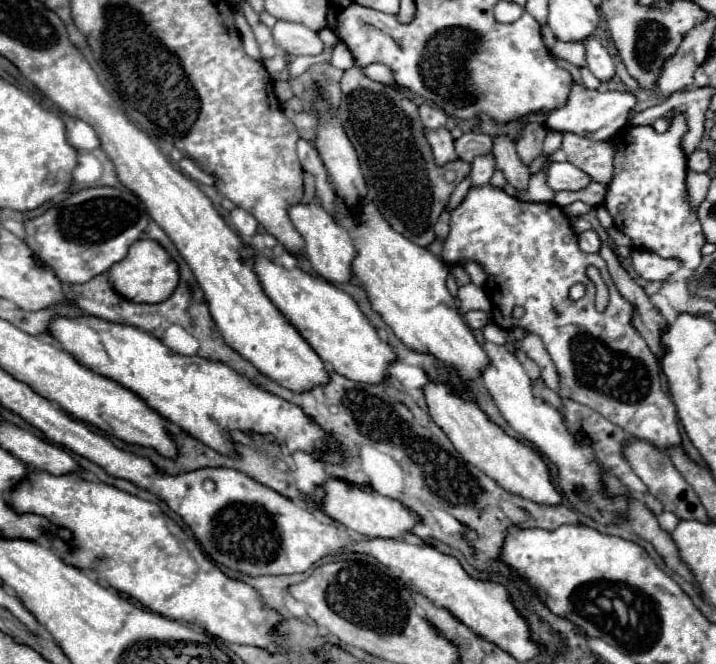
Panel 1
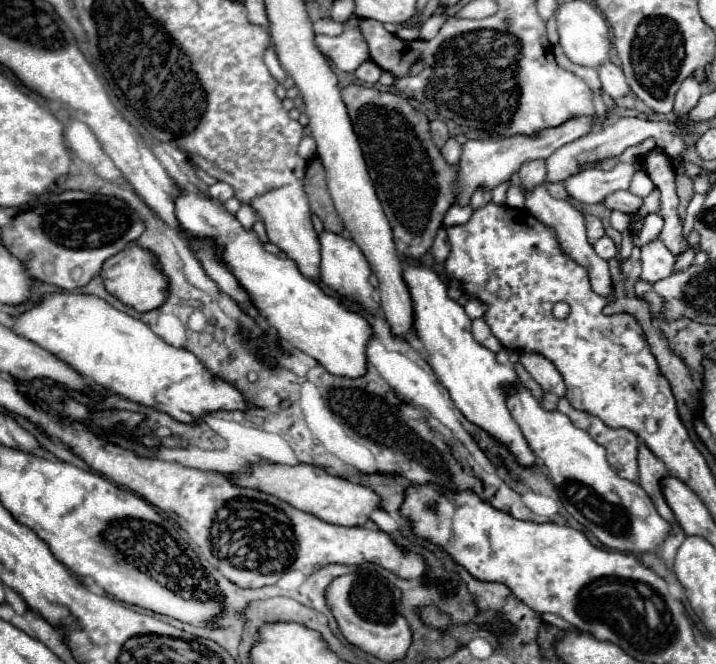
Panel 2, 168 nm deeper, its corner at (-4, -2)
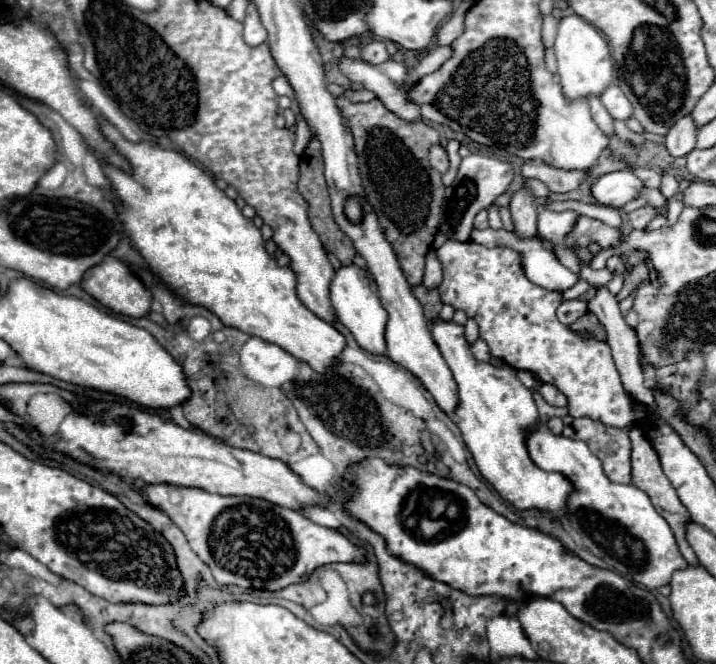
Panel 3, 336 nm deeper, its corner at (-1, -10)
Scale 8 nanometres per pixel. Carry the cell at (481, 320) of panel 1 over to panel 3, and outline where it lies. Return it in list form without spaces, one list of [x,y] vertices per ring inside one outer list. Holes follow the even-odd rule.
[[[476,339],[476,341],[472,343],[472,353],[474,353],[474,357],[476,357],[478,361],[490,361],[490,359],[492,359],[490,349],[488,349],[488,345],[486,345],[482,339]]]

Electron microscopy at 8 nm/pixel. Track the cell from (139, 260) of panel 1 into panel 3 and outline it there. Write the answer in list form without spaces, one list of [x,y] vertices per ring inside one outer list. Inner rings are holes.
[[[106,257],[102,265],[94,265],[90,271],[86,271],[80,285],[86,293],[90,293],[94,299],[98,299],[104,307],[112,309],[114,313],[122,313],[126,317],[146,317],[150,313],[150,305],[152,305],[150,291],[130,271],[130,267],[116,257]]]

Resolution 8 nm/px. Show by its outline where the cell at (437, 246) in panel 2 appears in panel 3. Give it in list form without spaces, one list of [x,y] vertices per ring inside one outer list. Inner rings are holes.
[[[432,249],[426,255],[426,271],[424,271],[424,281],[426,287],[438,287],[442,283],[442,263],[436,257],[436,251]]]

